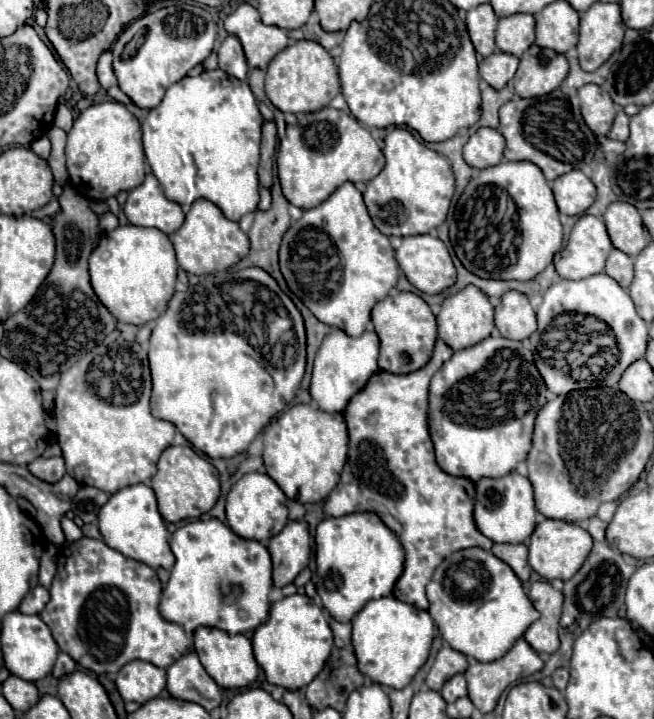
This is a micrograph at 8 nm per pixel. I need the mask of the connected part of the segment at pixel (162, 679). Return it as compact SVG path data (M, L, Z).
M130 661L118 671L116 687L124 701L146 703L166 687L166 671L148 661Z

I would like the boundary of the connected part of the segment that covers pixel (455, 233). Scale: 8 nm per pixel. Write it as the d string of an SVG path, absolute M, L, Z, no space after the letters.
M502 161L482 169L460 195L450 243L460 263L482 279L530 281L542 273L562 247L562 225L552 189L530 161Z

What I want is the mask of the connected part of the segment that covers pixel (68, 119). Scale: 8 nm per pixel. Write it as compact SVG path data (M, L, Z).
M60 103L60 105L58 105L58 109L56 109L54 125L56 125L56 127L60 127L60 129L64 129L64 131L70 131L72 121L74 121L74 117L72 117L70 107L68 107L66 103Z

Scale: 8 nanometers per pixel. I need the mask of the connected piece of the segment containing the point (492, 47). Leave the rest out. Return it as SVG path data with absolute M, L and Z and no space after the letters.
M484 3L482 7L474 7L468 11L466 15L466 25L468 25L468 33L470 39L474 43L474 49L486 57L492 55L496 51L496 43L494 43L494 33L496 33L496 25L498 25L498 17L492 11L490 3Z

